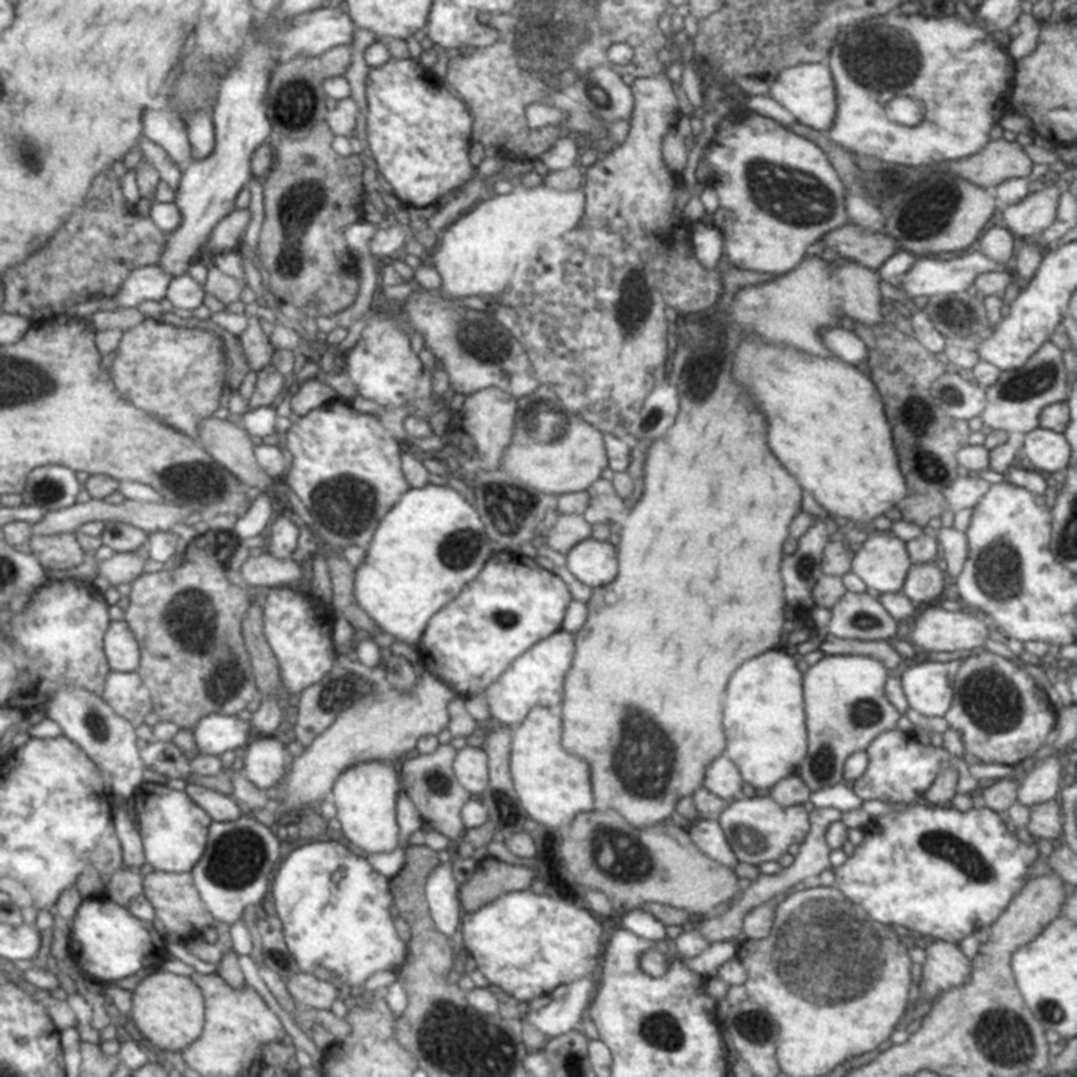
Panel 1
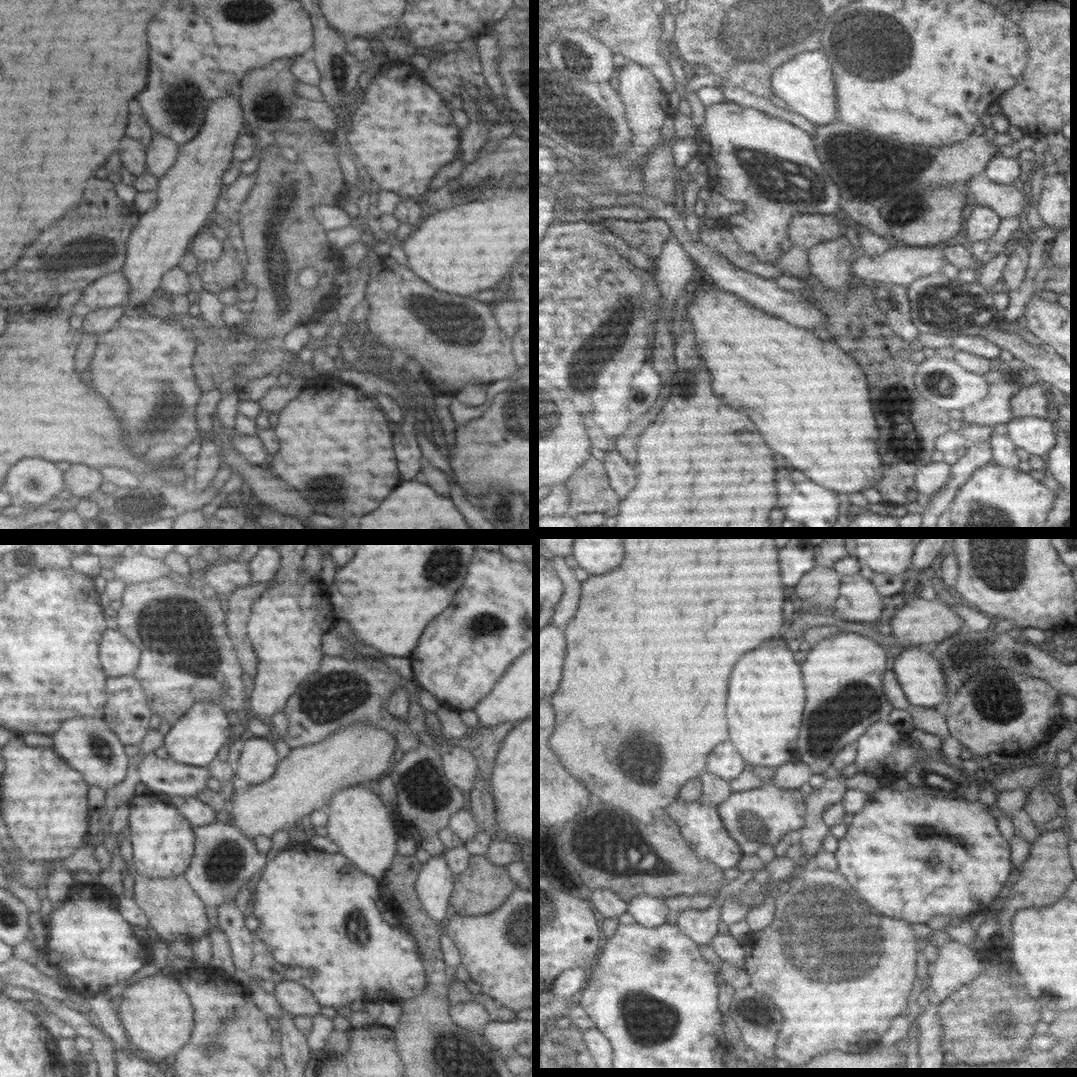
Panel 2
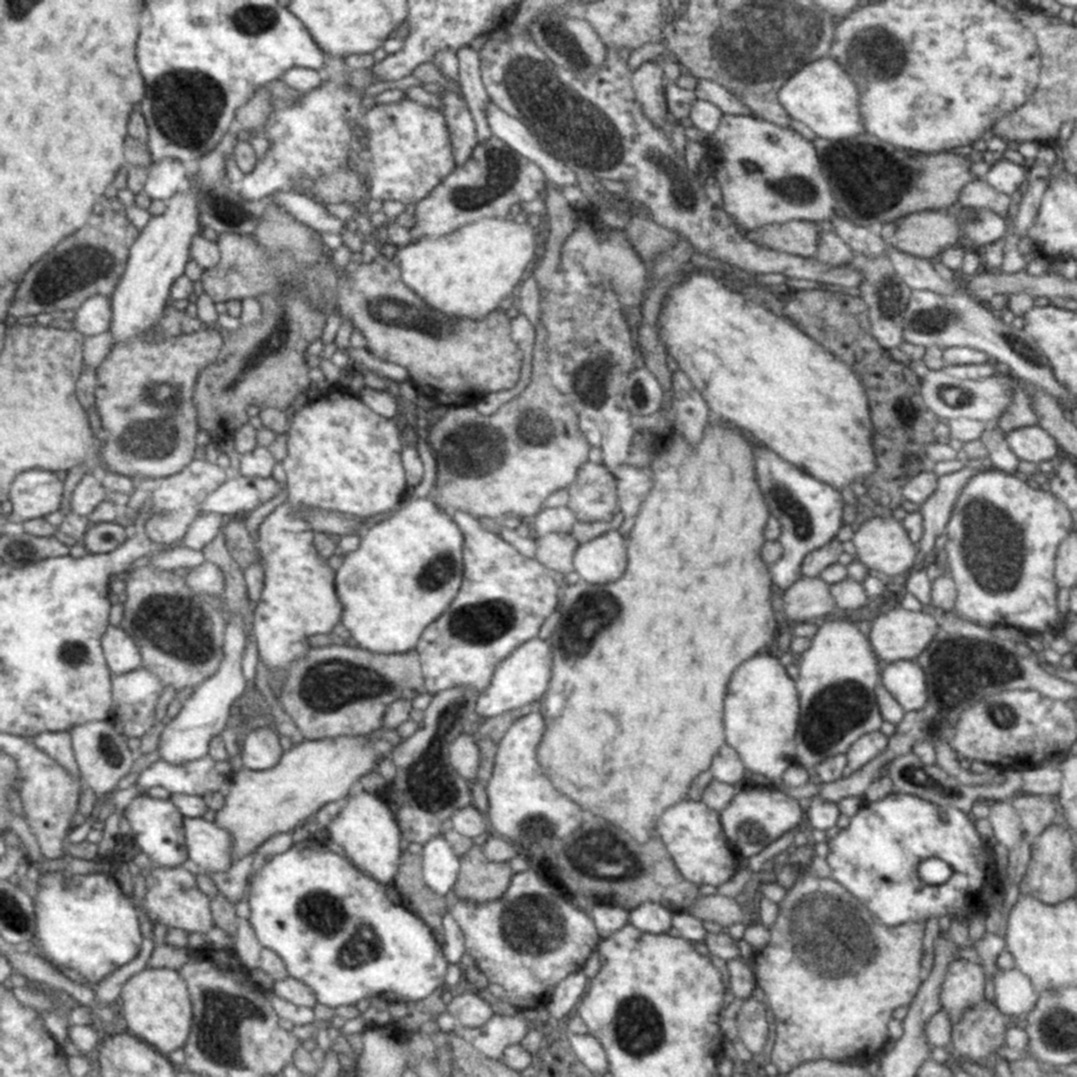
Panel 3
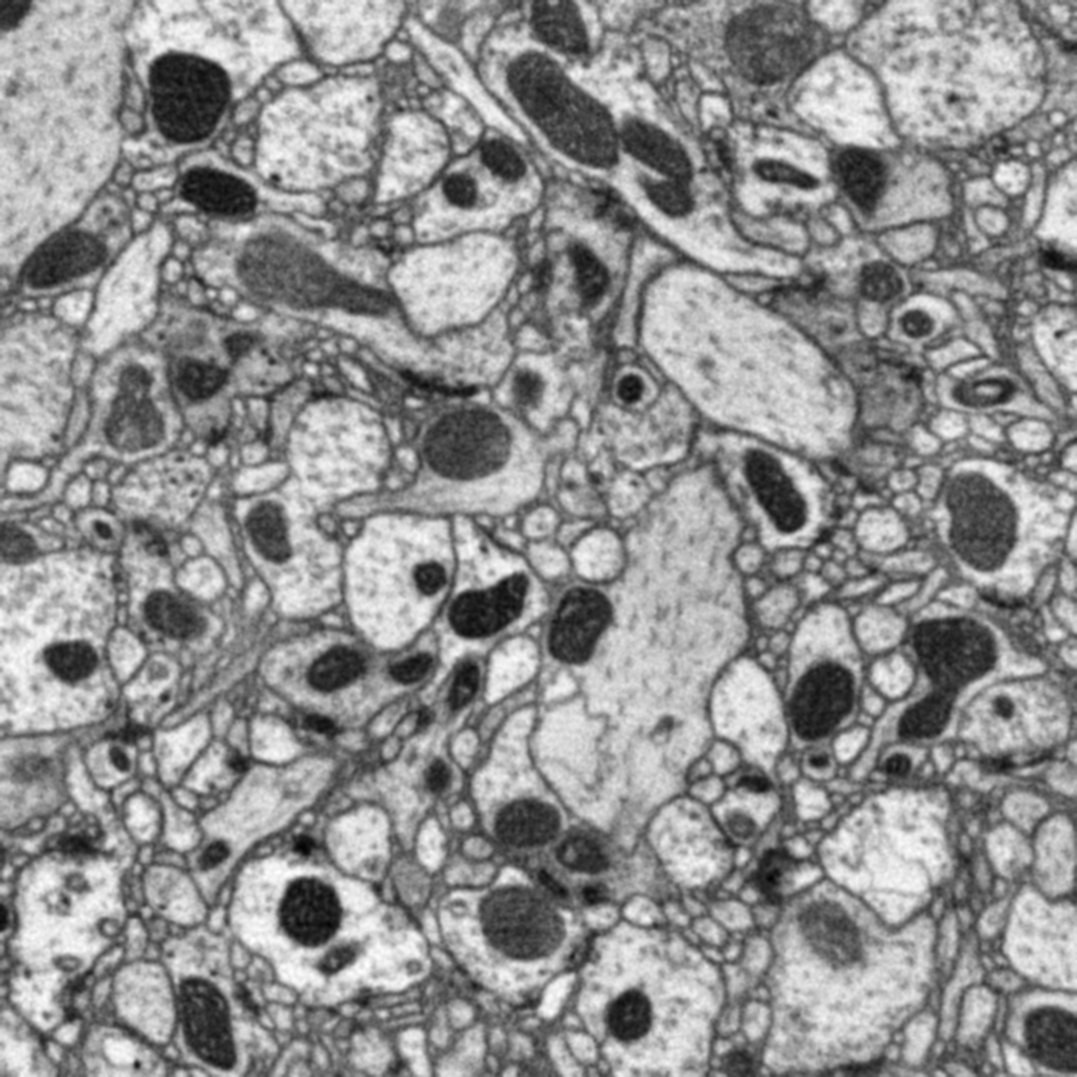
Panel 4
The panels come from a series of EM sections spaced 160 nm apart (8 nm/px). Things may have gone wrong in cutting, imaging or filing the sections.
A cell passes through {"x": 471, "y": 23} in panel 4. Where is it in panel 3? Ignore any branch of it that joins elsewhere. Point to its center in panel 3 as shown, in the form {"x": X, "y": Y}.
{"x": 470, "y": 81}

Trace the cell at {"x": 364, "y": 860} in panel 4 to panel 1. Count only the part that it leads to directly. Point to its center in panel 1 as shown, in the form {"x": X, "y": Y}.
{"x": 366, "y": 796}

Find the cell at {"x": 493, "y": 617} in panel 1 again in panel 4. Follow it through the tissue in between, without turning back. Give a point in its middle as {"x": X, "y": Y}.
{"x": 497, "y": 591}

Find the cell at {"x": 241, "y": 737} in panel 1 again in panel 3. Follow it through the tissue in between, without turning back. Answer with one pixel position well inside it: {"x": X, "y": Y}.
{"x": 186, "y": 738}

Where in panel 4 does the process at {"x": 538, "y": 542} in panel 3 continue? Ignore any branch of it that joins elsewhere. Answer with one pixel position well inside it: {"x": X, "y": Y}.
{"x": 550, "y": 562}

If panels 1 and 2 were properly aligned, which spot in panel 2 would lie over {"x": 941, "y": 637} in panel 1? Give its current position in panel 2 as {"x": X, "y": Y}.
{"x": 942, "y": 627}

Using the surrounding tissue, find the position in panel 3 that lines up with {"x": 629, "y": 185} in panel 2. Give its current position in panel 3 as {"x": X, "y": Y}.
{"x": 636, "y": 197}

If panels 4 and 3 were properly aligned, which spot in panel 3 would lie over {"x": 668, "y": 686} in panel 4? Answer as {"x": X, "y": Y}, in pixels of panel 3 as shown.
{"x": 676, "y": 686}

